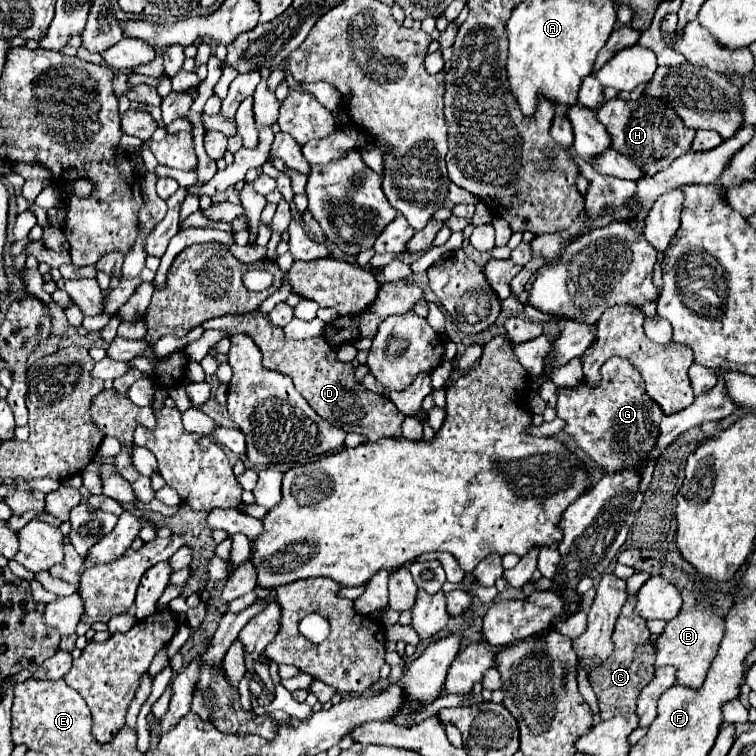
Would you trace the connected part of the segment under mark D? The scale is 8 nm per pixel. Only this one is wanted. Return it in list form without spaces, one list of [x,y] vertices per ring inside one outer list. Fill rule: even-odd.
[[[259,311],[247,315],[227,315],[211,319],[207,323],[207,329],[223,329],[227,337],[235,337],[239,333],[249,335],[263,353],[263,365],[271,371],[289,375],[295,383],[295,389],[307,399],[307,403],[315,409],[315,413],[327,419],[329,423],[337,425],[339,429],[347,433],[351,431],[365,435],[369,441],[377,441],[381,437],[401,437],[401,423],[405,415],[387,397],[363,389],[361,383],[353,379],[353,365],[341,363],[323,337],[303,341],[287,339],[283,329],[271,325],[267,313]]]

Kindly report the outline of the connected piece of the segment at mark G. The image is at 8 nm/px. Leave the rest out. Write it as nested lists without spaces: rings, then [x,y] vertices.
[[[605,361],[599,383],[581,381],[577,387],[559,387],[555,411],[557,417],[565,421],[563,433],[573,437],[575,445],[597,463],[603,475],[637,471],[641,493],[645,493],[657,463],[657,459],[649,459],[649,453],[657,447],[657,439],[661,435],[659,423],[665,413],[647,395],[641,375],[637,375],[637,369],[629,361]]]

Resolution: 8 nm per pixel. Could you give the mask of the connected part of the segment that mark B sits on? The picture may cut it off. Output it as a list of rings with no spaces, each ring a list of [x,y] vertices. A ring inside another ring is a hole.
[[[689,609],[689,611],[681,611],[675,619],[671,619],[665,627],[665,631],[651,641],[653,649],[655,649],[655,669],[661,669],[665,665],[673,665],[675,667],[675,677],[677,683],[691,687],[691,689],[701,689],[709,665],[713,661],[713,655],[717,655],[717,647],[719,641],[723,639],[725,633],[725,625],[723,619],[713,611],[713,609]]]

